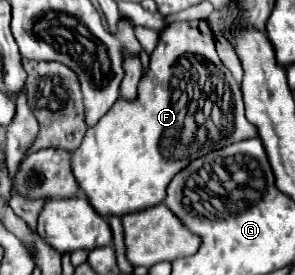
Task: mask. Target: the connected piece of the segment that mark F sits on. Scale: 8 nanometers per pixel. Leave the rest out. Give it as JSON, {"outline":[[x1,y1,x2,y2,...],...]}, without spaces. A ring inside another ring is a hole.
{"outline":[[172,23,172,25,168,25,168,27,162,31,160,41,158,41,158,47,156,47,156,49,152,51,152,55,150,55,150,65,148,65,148,71,142,75,142,79,140,79,140,83,138,83,138,95,136,95,136,99,128,101,128,99,124,99,124,97,118,97,118,101,114,103,114,107,112,107,94,127,90,127,90,129,86,131,86,137,84,137,80,149,76,149,74,155,72,155,72,171,76,173,76,179,78,179,80,189,88,195,92,207,94,207,100,215,104,215,104,217,108,217,108,215,118,215,118,217,122,217,122,215,126,215,126,213,140,211,140,209,146,209,146,207,152,207,152,205,162,203,164,197,166,197,166,189,168,189,172,177,174,177,176,173,180,173,180,171,182,171,188,163,192,163,194,159,198,159,198,157,202,157,202,155,206,155,206,153,210,153,210,151,222,149,222,147,226,147,226,145,232,145,232,143,236,143,236,141,244,141,244,139,252,139,252,137,256,137,256,127,254,127,252,123,248,123,246,117,244,117,244,101,242,101,240,85,234,81,232,73,230,73,230,71,224,67,224,63,220,61,220,57,218,57,218,53,216,53,216,45,214,45,212,33,210,33,210,31,208,31,208,33,202,33,202,31,200,31,198,27,194,27,192,23]]}

